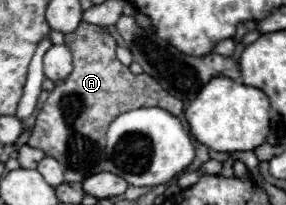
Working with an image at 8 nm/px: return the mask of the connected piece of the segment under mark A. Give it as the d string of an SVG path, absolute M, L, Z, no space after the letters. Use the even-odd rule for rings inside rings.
M81 22L65 36L63 44L71 50L73 72L49 92L27 144L55 158L65 168L65 182L73 184L103 170L105 132L115 116L141 106L159 106L179 116L183 112L183 102L171 96L149 74L131 74L131 70L117 60L117 44L103 26Z

